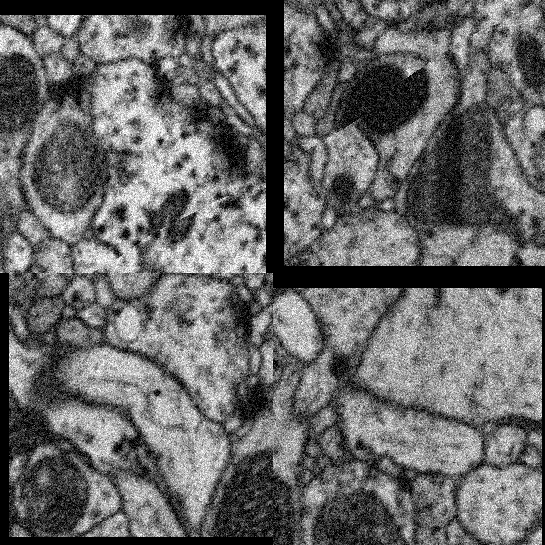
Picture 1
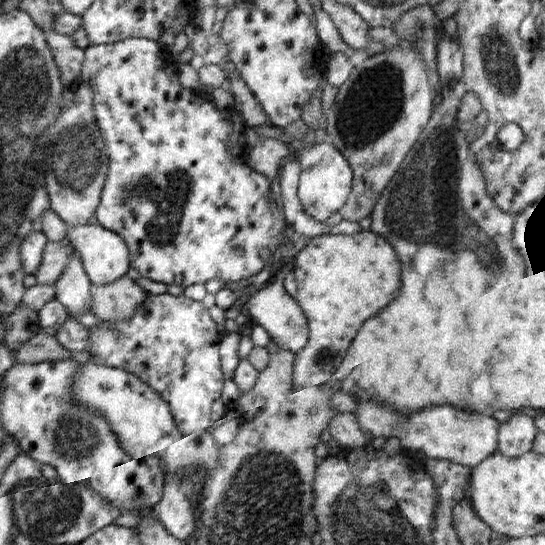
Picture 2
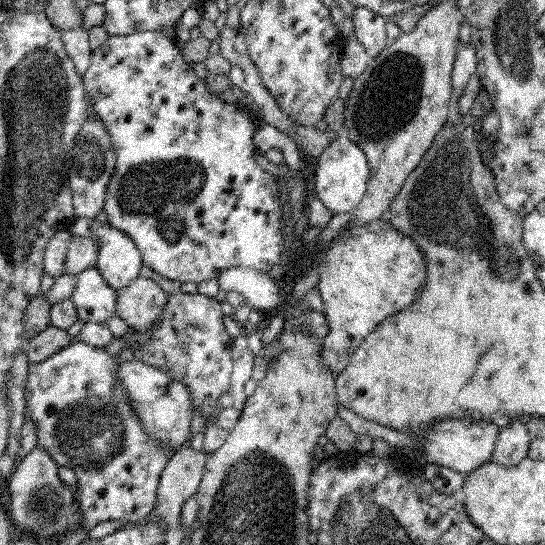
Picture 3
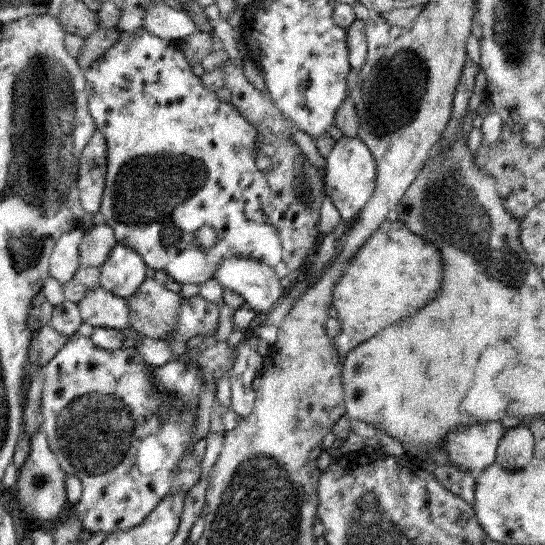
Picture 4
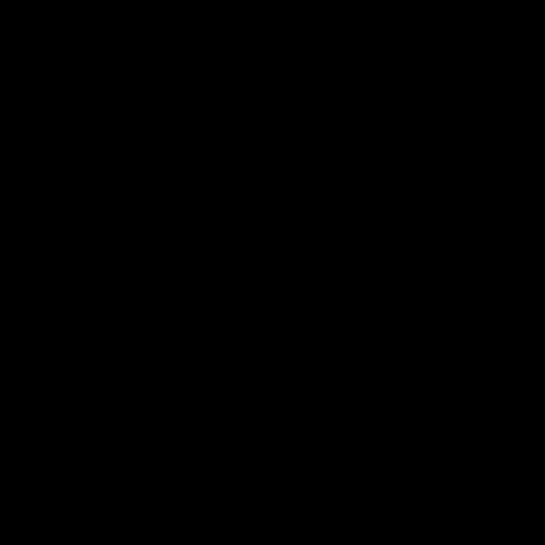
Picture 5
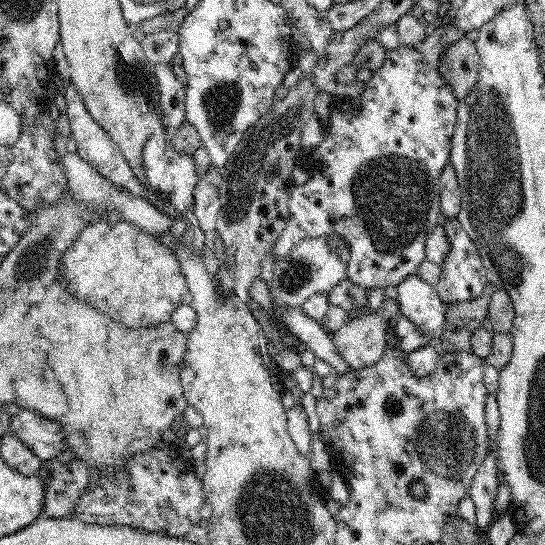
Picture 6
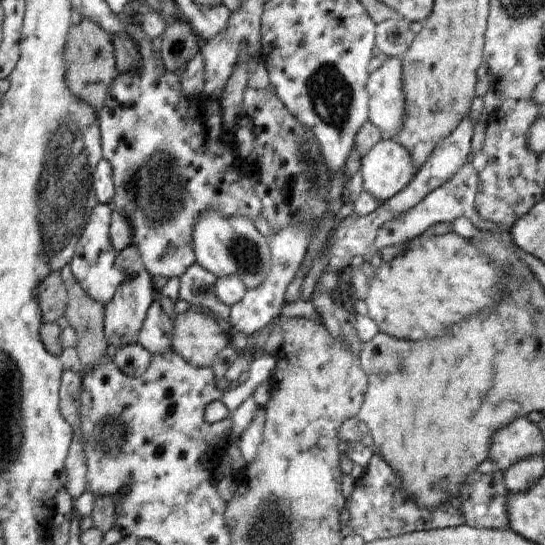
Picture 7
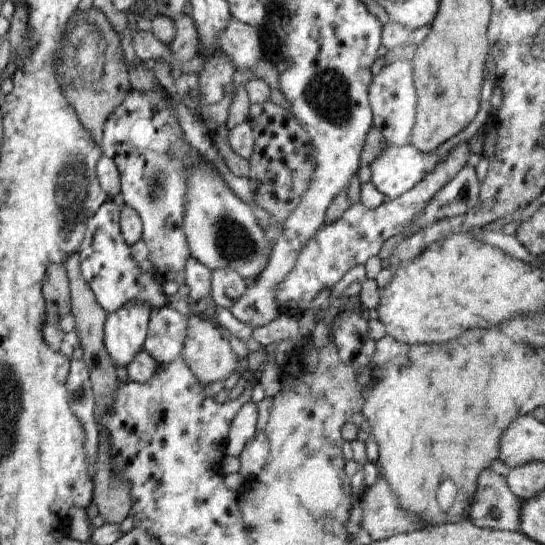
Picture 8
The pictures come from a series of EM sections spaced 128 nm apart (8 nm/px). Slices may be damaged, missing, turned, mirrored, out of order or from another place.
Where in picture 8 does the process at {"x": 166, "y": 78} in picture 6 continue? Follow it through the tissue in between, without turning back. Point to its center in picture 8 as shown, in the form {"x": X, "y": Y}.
{"x": 393, "y": 97}

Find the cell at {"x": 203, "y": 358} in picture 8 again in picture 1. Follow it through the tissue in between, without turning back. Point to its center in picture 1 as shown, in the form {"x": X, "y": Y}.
{"x": 129, "y": 280}

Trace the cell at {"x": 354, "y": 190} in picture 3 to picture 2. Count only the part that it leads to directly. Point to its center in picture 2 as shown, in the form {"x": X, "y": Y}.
{"x": 326, "y": 178}

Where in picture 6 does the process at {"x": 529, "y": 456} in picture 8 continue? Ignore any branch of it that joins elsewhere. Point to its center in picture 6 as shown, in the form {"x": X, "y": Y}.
{"x": 43, "y": 437}

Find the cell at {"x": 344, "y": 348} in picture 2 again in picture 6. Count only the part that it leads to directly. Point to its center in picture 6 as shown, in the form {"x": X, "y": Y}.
{"x": 123, "y": 270}

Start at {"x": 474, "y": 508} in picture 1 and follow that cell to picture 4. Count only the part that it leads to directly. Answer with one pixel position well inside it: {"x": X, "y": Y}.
{"x": 539, "y": 506}

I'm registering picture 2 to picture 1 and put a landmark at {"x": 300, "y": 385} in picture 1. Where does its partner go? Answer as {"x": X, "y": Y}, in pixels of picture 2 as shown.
{"x": 283, "y": 380}

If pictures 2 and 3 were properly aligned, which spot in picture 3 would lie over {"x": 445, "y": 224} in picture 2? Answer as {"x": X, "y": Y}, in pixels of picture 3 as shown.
{"x": 456, "y": 219}

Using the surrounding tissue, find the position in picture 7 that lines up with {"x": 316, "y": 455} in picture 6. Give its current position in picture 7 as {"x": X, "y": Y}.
{"x": 232, "y": 445}

